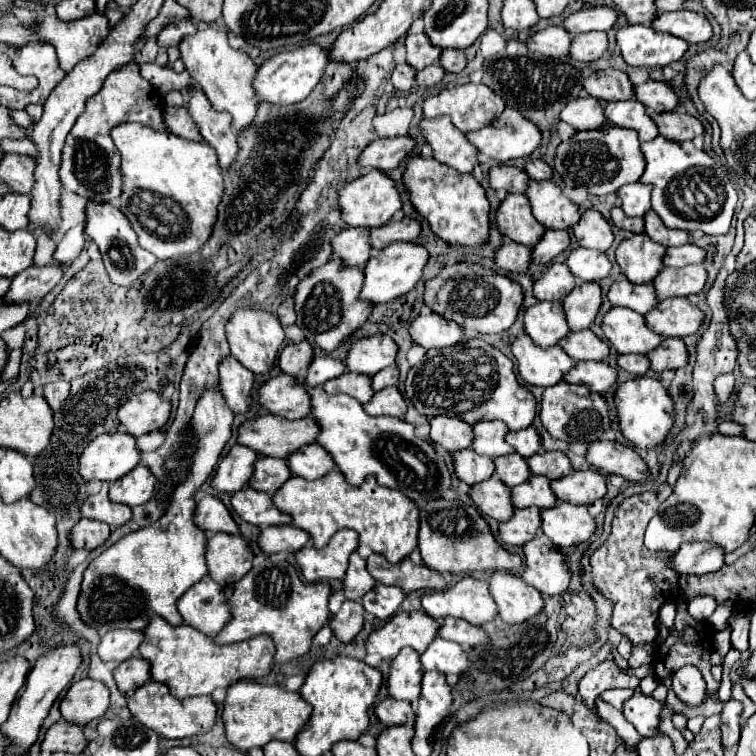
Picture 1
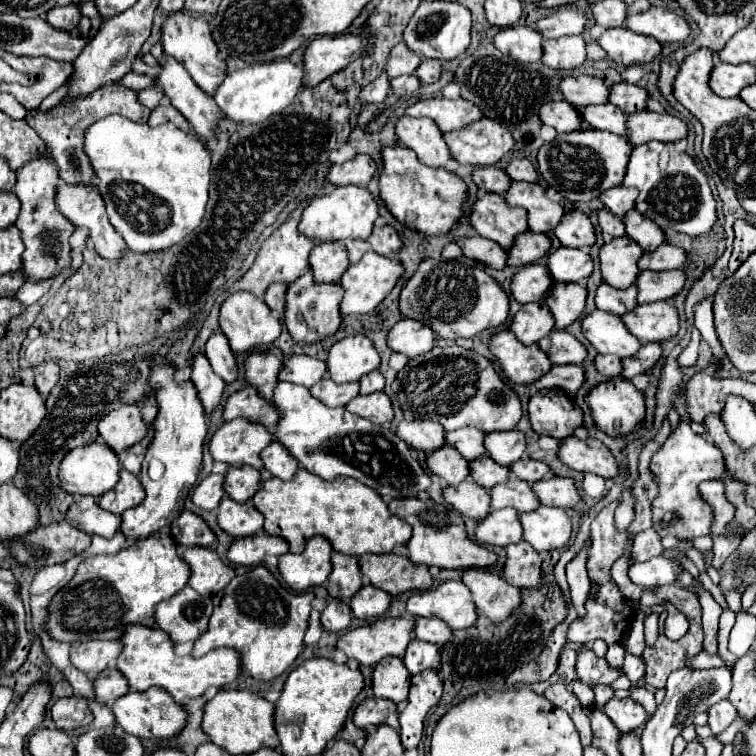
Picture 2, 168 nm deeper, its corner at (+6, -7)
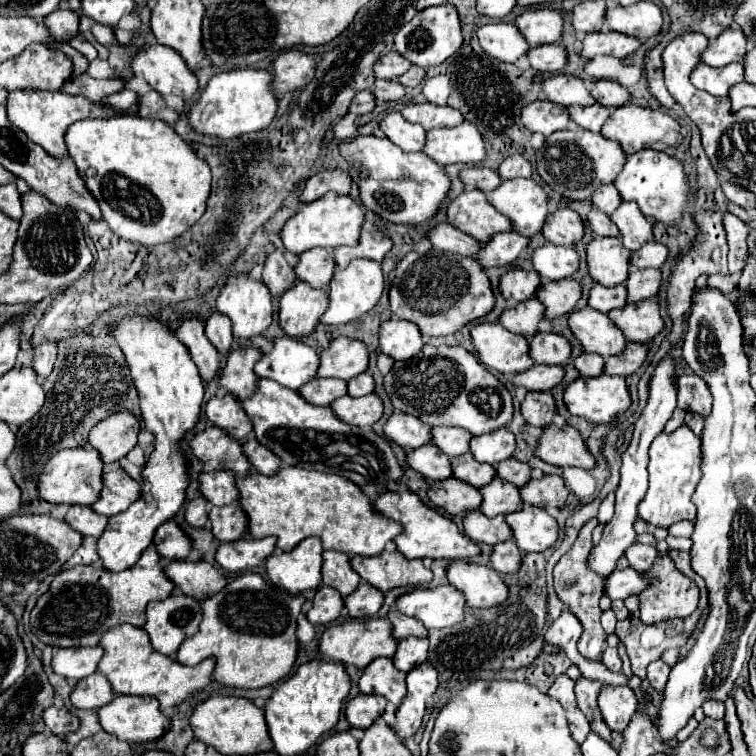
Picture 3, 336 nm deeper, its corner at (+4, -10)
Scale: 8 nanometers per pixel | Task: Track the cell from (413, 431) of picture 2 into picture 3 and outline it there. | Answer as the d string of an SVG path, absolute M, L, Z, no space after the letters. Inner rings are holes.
M396 411L384 425L386 437L390 437L390 441L402 445L404 449L418 449L426 443L432 443L430 429L432 429L430 425L422 423L414 415L406 415L400 411Z

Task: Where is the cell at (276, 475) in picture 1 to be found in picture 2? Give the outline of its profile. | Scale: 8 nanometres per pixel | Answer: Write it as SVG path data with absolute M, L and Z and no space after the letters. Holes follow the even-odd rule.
M230 466L224 474L224 490L238 504L248 502L256 494L260 482L262 482L260 472L254 468Z

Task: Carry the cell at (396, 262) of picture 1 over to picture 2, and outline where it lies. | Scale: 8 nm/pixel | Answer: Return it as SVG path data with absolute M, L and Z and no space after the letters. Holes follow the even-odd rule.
M366 252L360 258L360 262L348 266L346 272L340 278L340 286L344 288L344 296L342 296L342 302L340 302L342 316L372 312L388 296L388 292L396 286L402 272L404 272L404 268L402 268L402 264L398 264L398 260L378 256L376 252Z

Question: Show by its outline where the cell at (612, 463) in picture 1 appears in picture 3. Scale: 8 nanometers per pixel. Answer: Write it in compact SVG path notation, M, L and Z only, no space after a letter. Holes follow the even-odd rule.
M548 425L538 443L536 455L542 461L558 467L580 467L590 471L598 465L582 435L570 425Z

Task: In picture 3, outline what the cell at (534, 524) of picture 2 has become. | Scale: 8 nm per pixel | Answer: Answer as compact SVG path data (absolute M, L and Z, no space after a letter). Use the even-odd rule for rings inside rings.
M526 505L522 511L506 515L506 523L514 531L514 541L522 553L542 553L558 541L558 523L542 507Z

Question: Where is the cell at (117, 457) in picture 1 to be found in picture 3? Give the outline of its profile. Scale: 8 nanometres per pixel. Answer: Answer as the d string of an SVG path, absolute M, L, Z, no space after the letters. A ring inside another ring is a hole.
M86 445L86 447L64 449L64 451L58 451L44 465L44 471L40 473L40 479L38 479L38 491L40 491L40 497L46 499L48 503L92 505L98 501L98 495L102 491L102 473L104 473L104 463L98 457L98 451L94 451L94 447Z

